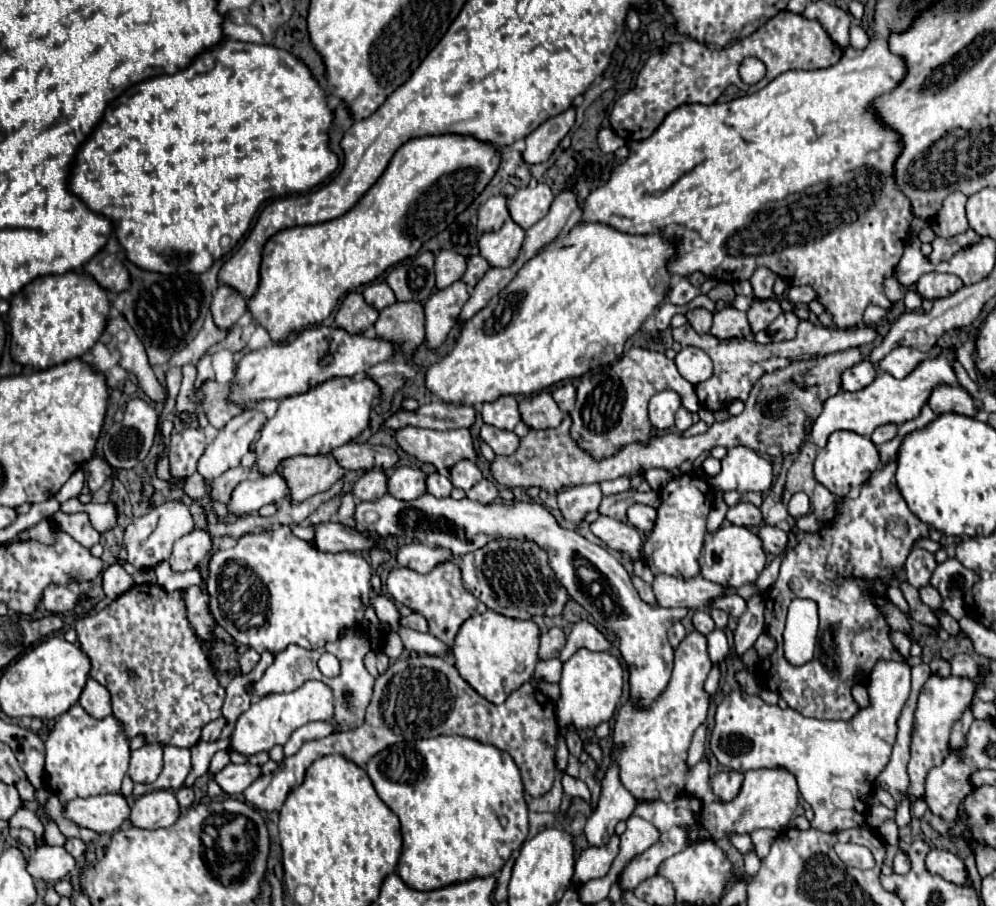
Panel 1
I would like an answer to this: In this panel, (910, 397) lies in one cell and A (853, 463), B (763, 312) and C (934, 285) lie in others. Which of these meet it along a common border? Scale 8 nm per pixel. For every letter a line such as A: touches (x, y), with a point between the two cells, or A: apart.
A: touches (847, 430)
B: apart
C: apart

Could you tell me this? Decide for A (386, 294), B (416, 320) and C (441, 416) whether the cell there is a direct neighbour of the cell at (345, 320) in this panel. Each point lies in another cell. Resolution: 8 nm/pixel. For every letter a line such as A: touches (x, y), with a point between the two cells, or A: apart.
A: touches (367, 303)
B: touches (376, 320)
C: apart

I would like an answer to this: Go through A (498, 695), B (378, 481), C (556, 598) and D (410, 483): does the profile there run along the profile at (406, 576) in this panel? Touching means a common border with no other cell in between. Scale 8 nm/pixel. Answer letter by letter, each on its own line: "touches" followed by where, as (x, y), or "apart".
A: touches (459, 629)
B: apart
C: touches (464, 586)
D: apart

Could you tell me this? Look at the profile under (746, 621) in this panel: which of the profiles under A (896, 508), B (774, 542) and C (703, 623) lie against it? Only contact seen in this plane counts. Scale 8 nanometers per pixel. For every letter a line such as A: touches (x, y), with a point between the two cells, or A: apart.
A: touches (763, 614)
B: apart
C: apart

